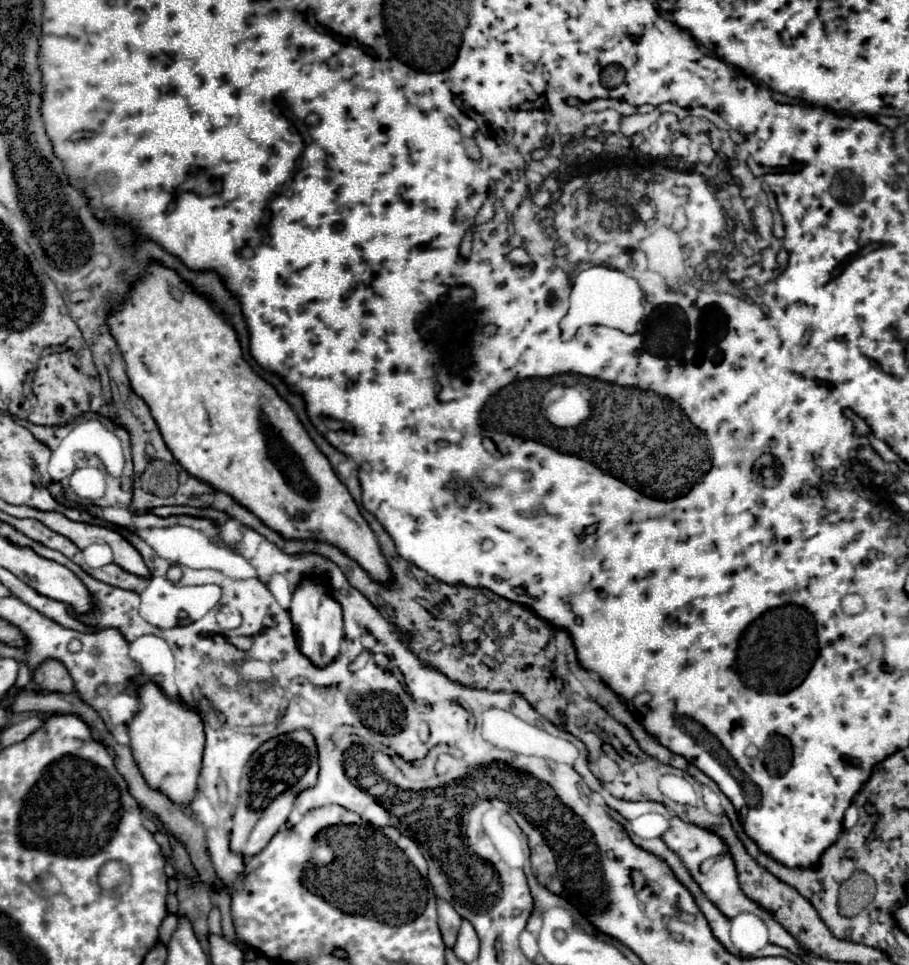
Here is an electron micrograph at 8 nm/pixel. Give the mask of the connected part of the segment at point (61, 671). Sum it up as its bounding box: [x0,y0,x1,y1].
[34,660,74,692]

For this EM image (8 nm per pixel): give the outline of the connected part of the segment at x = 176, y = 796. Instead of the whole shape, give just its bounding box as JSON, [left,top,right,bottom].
[128,682,204,806]

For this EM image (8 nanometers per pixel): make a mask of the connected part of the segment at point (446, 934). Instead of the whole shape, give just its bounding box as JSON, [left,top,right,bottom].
[438,900,462,948]

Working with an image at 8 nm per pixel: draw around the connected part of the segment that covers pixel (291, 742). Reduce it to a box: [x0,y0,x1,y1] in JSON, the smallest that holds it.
[230,730,318,856]

